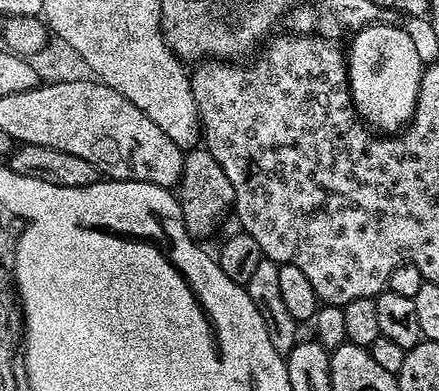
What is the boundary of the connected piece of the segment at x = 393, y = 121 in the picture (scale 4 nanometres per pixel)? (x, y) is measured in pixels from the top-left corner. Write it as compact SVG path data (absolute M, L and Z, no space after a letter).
M400 24L362 27L351 38L352 43L346 46L346 57L348 81L356 109L369 127L388 136L395 135L411 122L420 91L422 63L414 48L414 40Z

